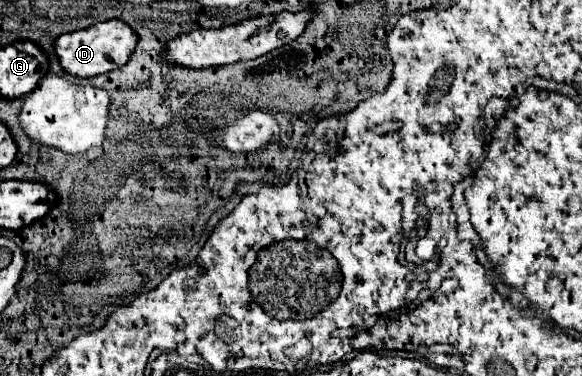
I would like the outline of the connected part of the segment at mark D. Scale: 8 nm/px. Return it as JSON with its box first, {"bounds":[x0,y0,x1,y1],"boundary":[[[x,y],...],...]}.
{"bounds":[55,19,139,77],"boundary":[[[109,19],[109,21],[103,21],[103,23],[91,25],[87,29],[61,35],[55,43],[55,51],[59,55],[59,61],[61,61],[63,69],[69,71],[71,75],[95,77],[95,75],[101,75],[101,73],[123,67],[129,61],[131,53],[135,51],[137,41],[139,41],[137,33],[125,21]]]}

